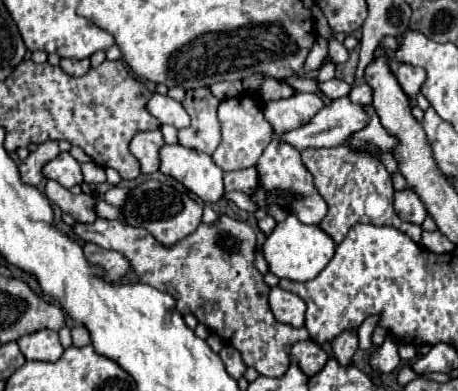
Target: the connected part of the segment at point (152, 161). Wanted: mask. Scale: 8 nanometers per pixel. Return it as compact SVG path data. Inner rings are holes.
M159 130L155 132L141 132L131 140L131 152L141 162L143 174L153 174L159 170L159 150L165 146L163 136Z

